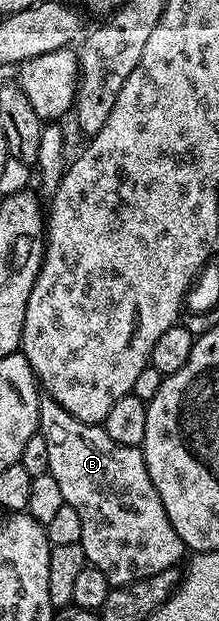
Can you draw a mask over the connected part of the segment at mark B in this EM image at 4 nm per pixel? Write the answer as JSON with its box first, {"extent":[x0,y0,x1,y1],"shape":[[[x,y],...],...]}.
{"extent":[38,397,184,587],"shape":[[[49,397],[38,400],[38,434],[48,441],[48,473],[56,477],[60,493],[64,493],[64,501],[72,505],[80,516],[81,545],[89,566],[100,569],[115,587],[179,566],[178,558],[184,554],[184,548],[180,537],[176,537],[176,529],[172,529],[172,521],[168,521],[168,513],[164,513],[164,505],[160,501],[160,493],[156,493],[156,485],[152,485],[152,477],[148,477],[141,447],[112,441],[105,426],[72,417],[72,413]]]}

